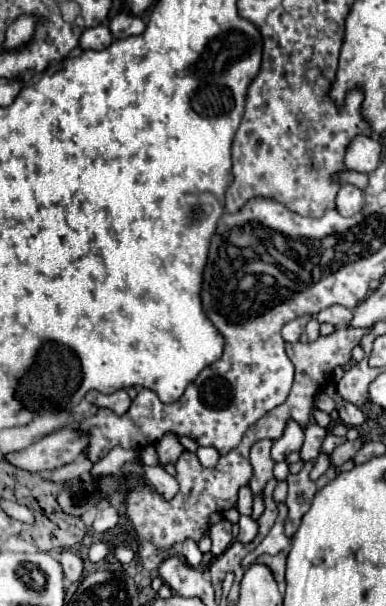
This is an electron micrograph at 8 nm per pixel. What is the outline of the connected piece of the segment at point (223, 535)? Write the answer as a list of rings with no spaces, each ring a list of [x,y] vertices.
[[[223,518],[223,520],[219,520],[217,524],[213,524],[213,526],[211,526],[211,532],[209,532],[209,538],[211,538],[211,542],[213,542],[211,554],[213,554],[213,556],[223,554],[223,552],[233,544],[231,522]]]

